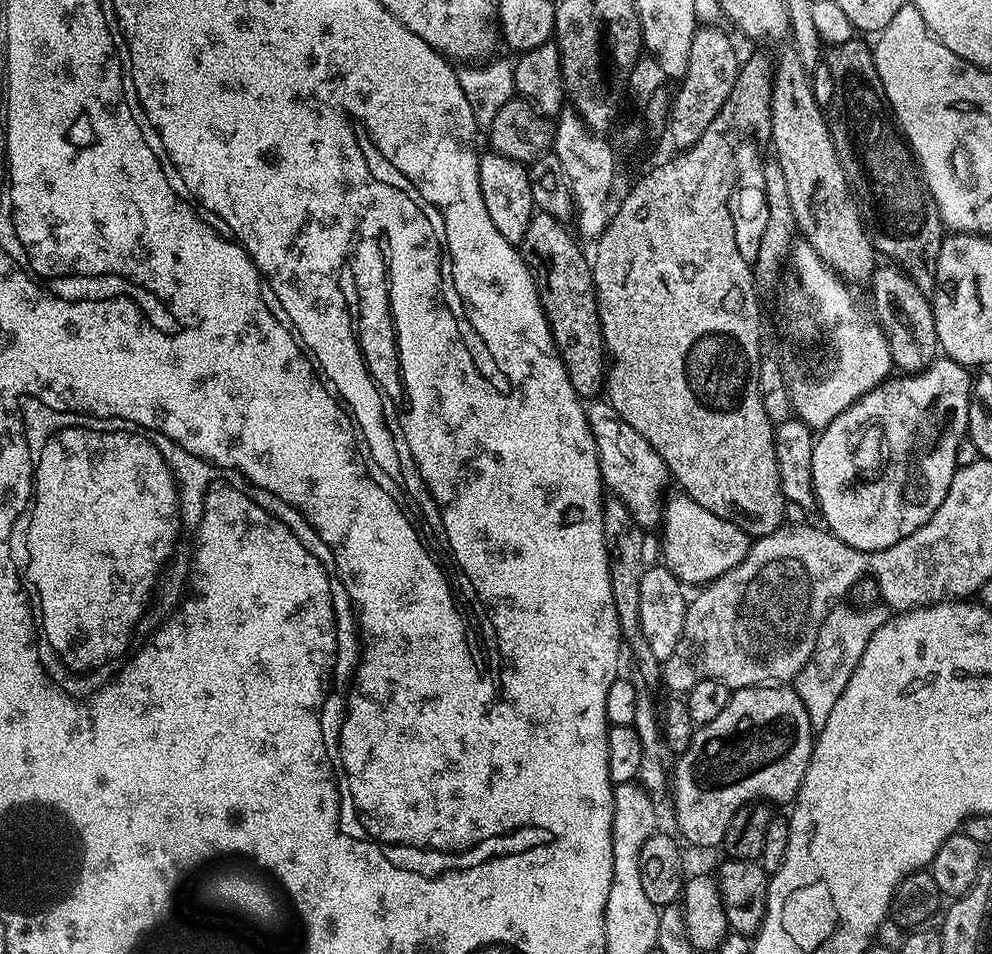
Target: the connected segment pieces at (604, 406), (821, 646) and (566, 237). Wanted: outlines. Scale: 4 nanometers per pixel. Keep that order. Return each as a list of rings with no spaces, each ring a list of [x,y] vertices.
[[[593,399],[587,405],[586,411],[588,425],[598,450],[605,489],[611,490],[611,493],[626,505],[641,528],[655,529],[661,523],[662,501],[666,496],[664,487],[670,484],[667,466],[652,449],[650,442],[646,442],[646,438],[642,438],[642,434],[638,434],[638,430],[634,430],[630,422],[622,419],[607,399]]]
[[[883,603],[874,604],[871,608],[844,607],[833,608],[822,621],[814,654],[794,681],[798,698],[802,698],[802,706],[806,706],[806,714],[814,730],[826,726],[830,718],[830,710],[834,710],[834,702],[842,698],[842,690],[846,690],[846,684],[850,682],[870,638],[887,622],[890,615],[889,609]]]
[[[537,211],[530,218],[526,238],[522,238],[518,247],[528,267],[534,270],[540,304],[574,390],[581,398],[596,398],[606,388],[606,357],[596,287],[589,257],[584,257],[583,250],[576,245],[577,237],[570,228],[568,233],[567,227],[565,221]]]

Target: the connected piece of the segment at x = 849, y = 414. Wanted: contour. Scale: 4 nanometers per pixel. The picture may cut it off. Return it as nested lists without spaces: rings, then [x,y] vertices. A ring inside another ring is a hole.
[[[940,356],[921,372],[891,377],[868,391],[815,437],[812,485],[825,527],[863,552],[880,552],[920,529],[942,504],[957,470],[958,446],[967,437],[971,371]]]

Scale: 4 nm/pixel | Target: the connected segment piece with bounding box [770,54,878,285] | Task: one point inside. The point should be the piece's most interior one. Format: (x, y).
(822, 202)

